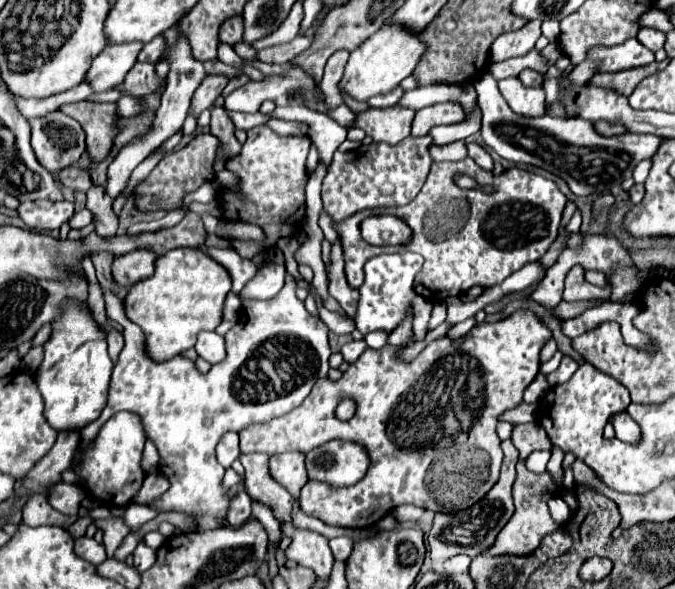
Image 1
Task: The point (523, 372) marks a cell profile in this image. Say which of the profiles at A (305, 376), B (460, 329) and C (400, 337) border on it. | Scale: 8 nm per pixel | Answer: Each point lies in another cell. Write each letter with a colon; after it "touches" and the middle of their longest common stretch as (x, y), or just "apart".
A: touches (285, 413)
B: touches (462, 336)
C: touches (395, 345)

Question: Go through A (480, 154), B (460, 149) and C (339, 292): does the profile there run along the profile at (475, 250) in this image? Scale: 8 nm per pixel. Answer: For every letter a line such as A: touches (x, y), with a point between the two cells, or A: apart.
A: touches (478, 164)
B: touches (451, 161)
C: touches (344, 267)

